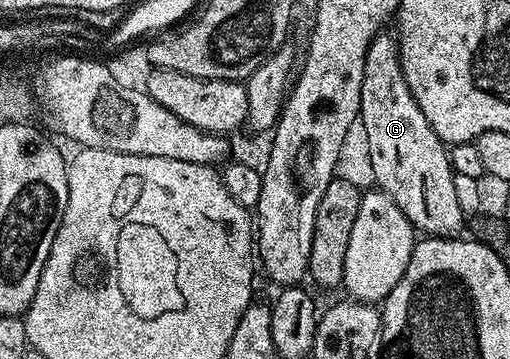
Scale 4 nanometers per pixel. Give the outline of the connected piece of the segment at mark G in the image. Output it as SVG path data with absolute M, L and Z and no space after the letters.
M378 32L372 39L372 43L366 52L364 59L364 83L360 87L360 103L362 104L362 112L360 114L360 129L366 132L366 153L370 156L370 169L374 172L374 181L381 192L386 193L396 203L396 207L400 207L400 211L404 211L404 215L413 223L415 230L422 235L433 235L435 237L448 237L457 234L458 228L463 228L464 215L460 211L460 202L456 199L456 183L454 182L454 169L450 166L450 155L447 146L436 135L436 131L432 131L432 127L428 123L428 119L424 119L424 111L420 111L420 107L416 103L416 99L412 95L412 91L408 87L408 83L404 79L404 71L402 70L402 60L398 54L398 39L393 32Z

